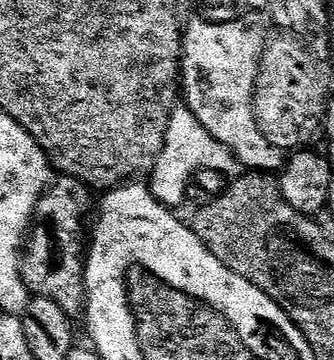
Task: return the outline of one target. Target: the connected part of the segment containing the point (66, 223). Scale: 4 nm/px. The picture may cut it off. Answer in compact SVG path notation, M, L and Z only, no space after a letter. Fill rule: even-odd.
M61 174L38 201L34 226L26 239L20 260L24 284L33 296L45 295L58 301L70 317L83 312L86 302L84 289L84 261L86 258L86 227L84 218L92 203L93 192L88 184L73 175Z

